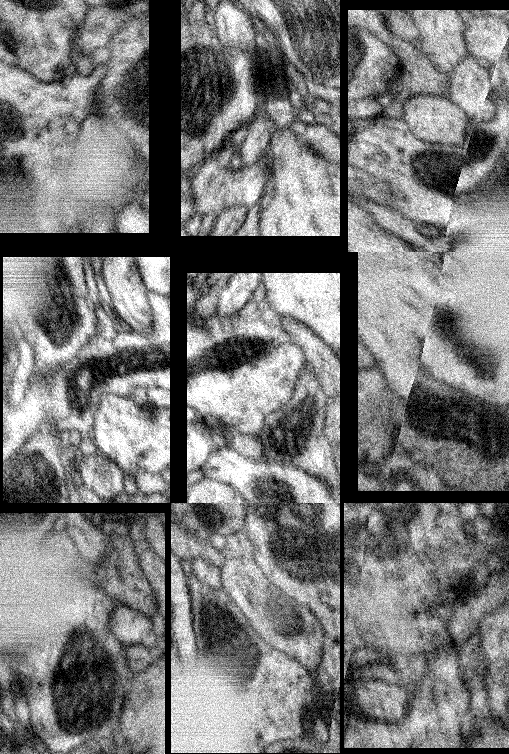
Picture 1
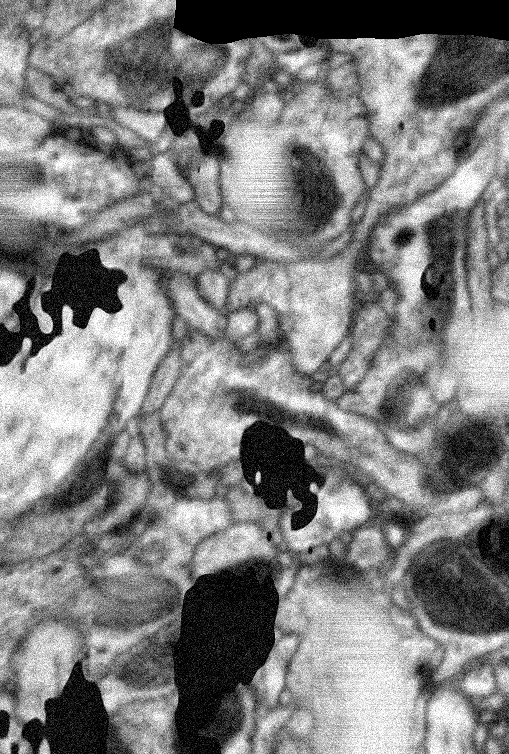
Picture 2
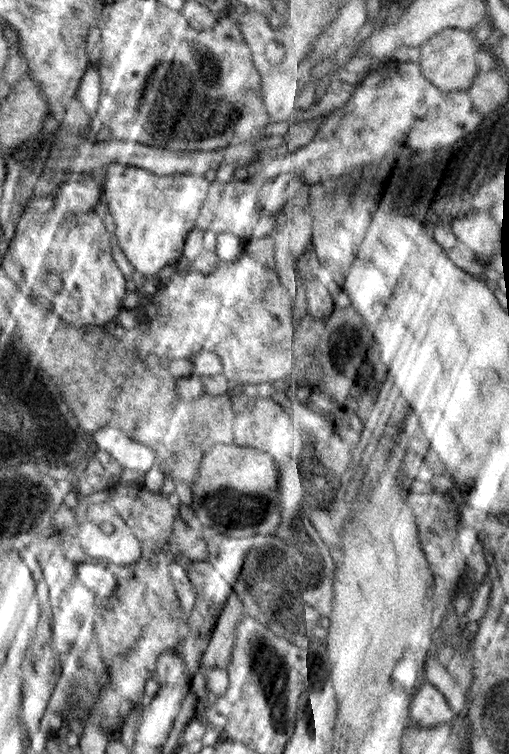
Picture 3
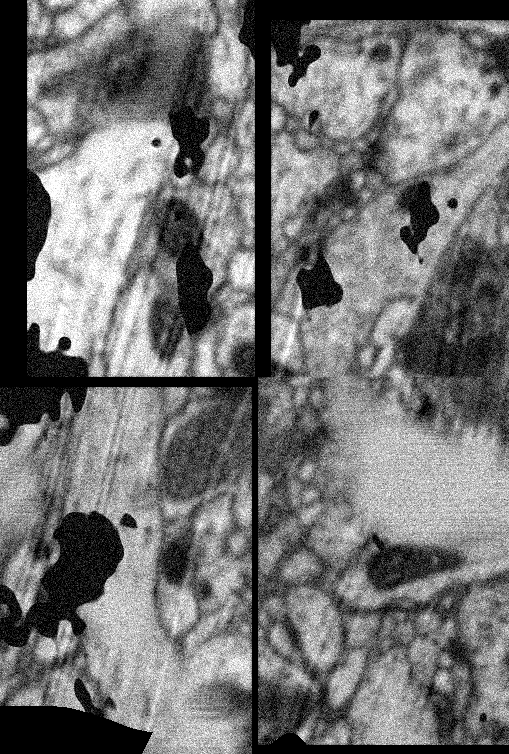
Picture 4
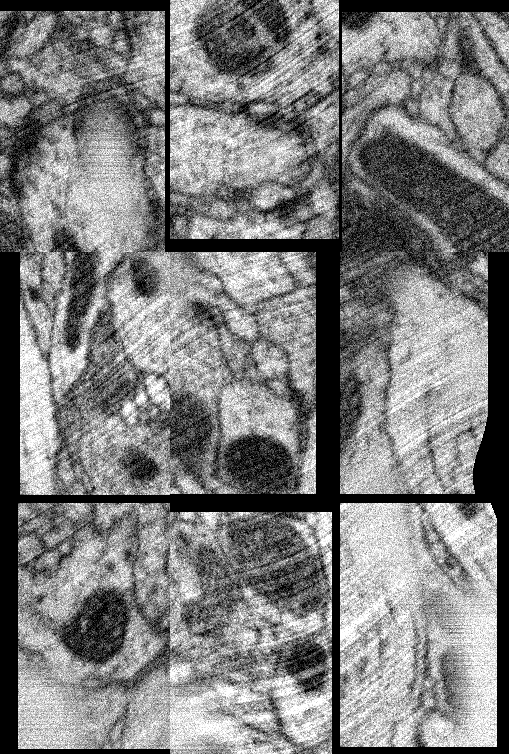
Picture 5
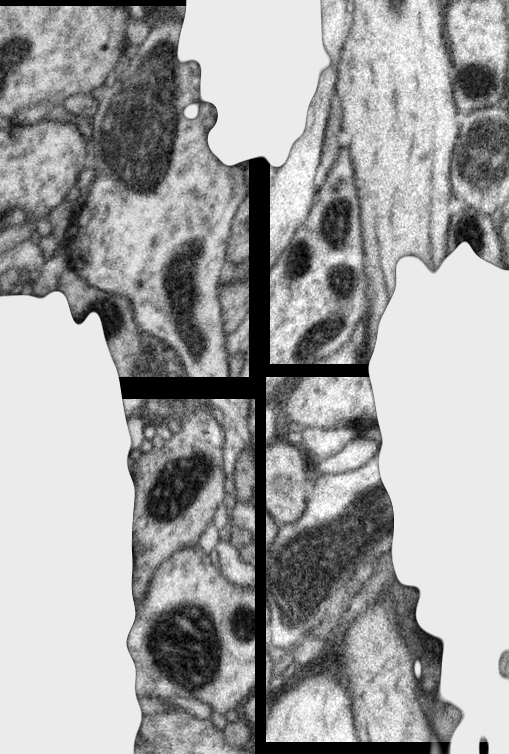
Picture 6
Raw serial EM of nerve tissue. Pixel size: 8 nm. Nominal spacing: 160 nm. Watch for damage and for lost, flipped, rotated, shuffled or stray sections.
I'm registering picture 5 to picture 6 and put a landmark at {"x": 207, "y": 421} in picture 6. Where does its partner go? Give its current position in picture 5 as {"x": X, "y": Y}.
{"x": 87, "y": 393}

